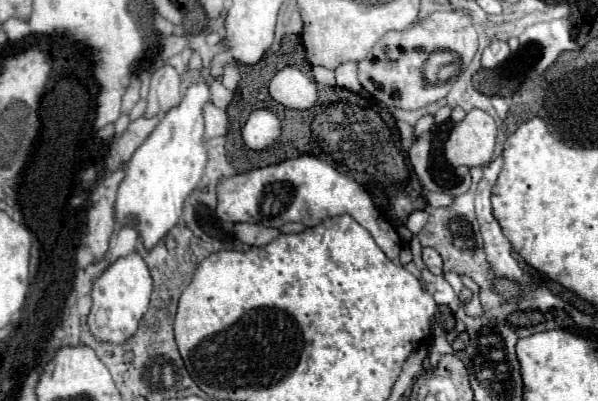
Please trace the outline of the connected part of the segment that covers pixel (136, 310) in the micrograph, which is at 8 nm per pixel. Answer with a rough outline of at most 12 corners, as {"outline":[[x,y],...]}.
{"outline":[[142,257],[112,263],[92,287],[88,329],[126,343],[148,311]]}

